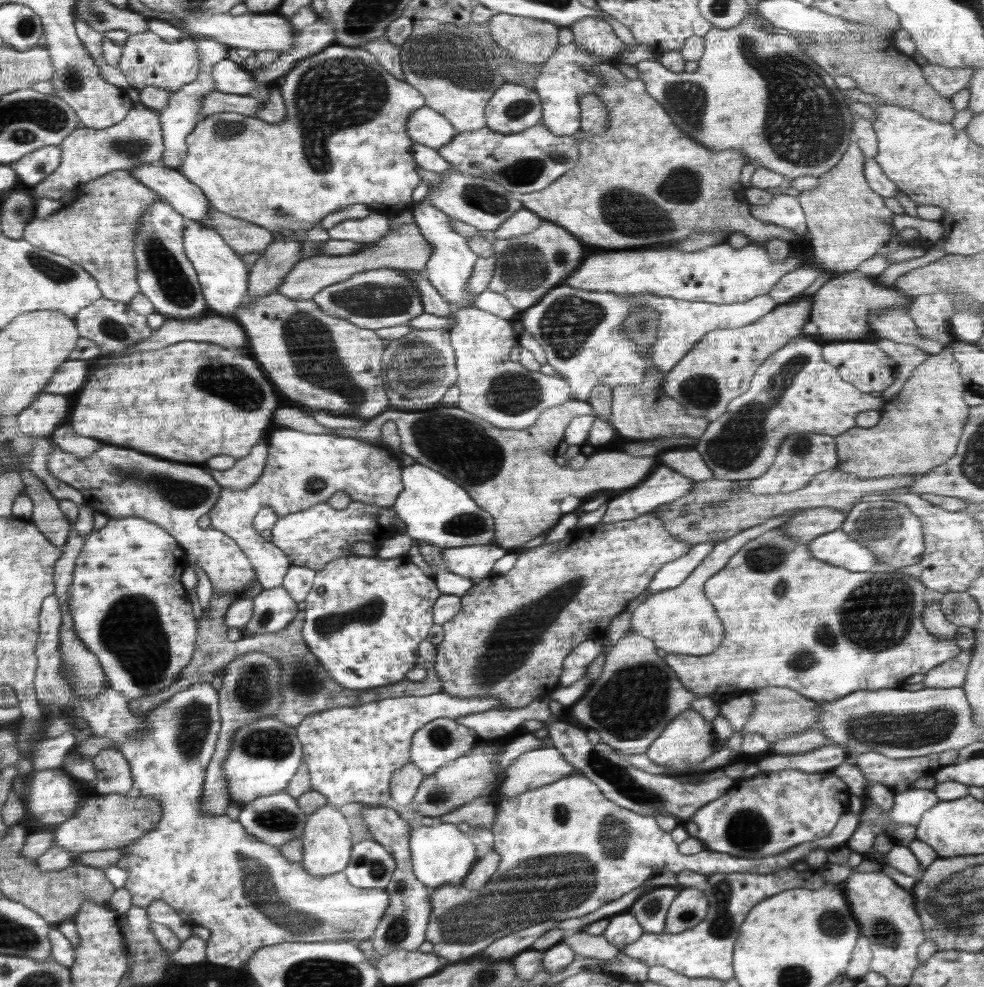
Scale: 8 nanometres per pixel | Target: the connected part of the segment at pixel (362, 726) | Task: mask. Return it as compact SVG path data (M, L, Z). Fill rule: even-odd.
M438 692L428 696L401 696L380 700L380 702L368 702L362 706L354 706L354 708L334 708L328 712L308 716L295 727L303 751L302 760L308 766L311 778L311 790L306 790L302 796L296 798L298 807L304 814L310 816L327 804L336 808L350 804L350 802L372 804L372 807L382 806L391 798L392 774L410 760L411 741L419 728L426 726L426 723L432 720L462 719L470 714L479 714L494 709L500 710L501 705L493 699L456 699L455 696Z

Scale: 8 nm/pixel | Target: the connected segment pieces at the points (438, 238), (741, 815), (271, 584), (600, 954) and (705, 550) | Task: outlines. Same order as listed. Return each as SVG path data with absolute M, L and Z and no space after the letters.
M427 196L414 208L413 219L421 229L421 234L432 244L433 254L431 260L425 265L424 276L447 303L452 303L458 309L474 307L477 296L472 295L472 291L468 293L466 284L472 277L478 257L470 249L467 240L452 230L449 216L431 206L427 202Z
M800 770L762 772L748 779L736 779L724 796L704 804L688 821L698 826L696 838L710 851L724 852L736 858L765 858L782 854L802 842L828 836L840 816L849 810L847 799L850 794L848 785L832 770L812 774Z
M271 428L268 432L268 458L266 466L258 482L248 486L246 490L230 490L223 488L218 502L210 508L208 518L210 527L221 530L230 538L233 538L240 550L248 556L250 564L254 568L258 589L278 588L283 583L290 563L287 556L271 541L266 541L254 528L254 517L257 512L266 505L270 505L278 518L290 513L300 512L318 503L326 503L335 492L348 492L352 502L364 502L374 506L393 506L398 494L404 490L401 481L403 465L400 464L399 456L396 456L389 448L370 445L352 437L342 437L328 433L305 433L288 428Z
M579 931L569 937L564 936L562 941L574 950L575 956L585 958L613 960L620 952L619 948L610 944L602 935L592 936L586 931Z
M712 540L702 542L702 544L690 547L686 555L662 565L652 577L652 581L648 583L646 590L644 590L648 592L646 593L646 598L652 596L652 594L658 594L658 592L680 586L687 576L700 565L702 559L705 559L710 554L712 549L714 549Z

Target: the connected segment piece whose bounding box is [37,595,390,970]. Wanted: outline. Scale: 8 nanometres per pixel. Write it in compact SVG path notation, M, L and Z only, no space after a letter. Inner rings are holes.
M56 595L46 600L42 610L42 640L38 640L38 701L62 707L61 715L72 719L81 719L88 724L92 735L110 740L119 749L132 769L132 782L140 787L140 797L152 797L161 804L161 820L154 830L146 832L126 846L120 846L124 856L117 865L128 868L126 890L132 896L132 904L138 908L148 908L152 900L162 900L172 906L181 918L191 925L201 925L210 930L207 941L207 961L245 970L248 960L264 946L274 946L282 942L318 942L318 941L368 941L372 936L384 912L390 906L390 897L386 889L363 889L352 886L344 872L330 876L310 876L304 870L302 862L288 862L278 848L262 842L260 838L246 832L242 823L228 816L204 817L200 813L204 781L208 764L215 754L215 745L222 726L219 716L219 696L210 683L191 685L188 689L175 693L145 714L133 714L130 701L125 694L106 686L105 690L85 702L79 700L69 680L63 674L60 655L60 628L62 611ZM136 730L146 730L145 738L137 738ZM252 934L258 934L262 940L254 940Z

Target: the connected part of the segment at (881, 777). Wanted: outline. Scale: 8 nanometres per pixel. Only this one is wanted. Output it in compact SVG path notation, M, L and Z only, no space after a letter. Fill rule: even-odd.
M959 750L942 751L927 757L912 757L893 759L880 754L879 752L862 752L862 754L855 754L856 765L861 774L870 782L880 782L884 786L890 788L893 792L904 792L910 788L910 785L920 777L934 776L936 772L942 768L952 765L958 759Z

